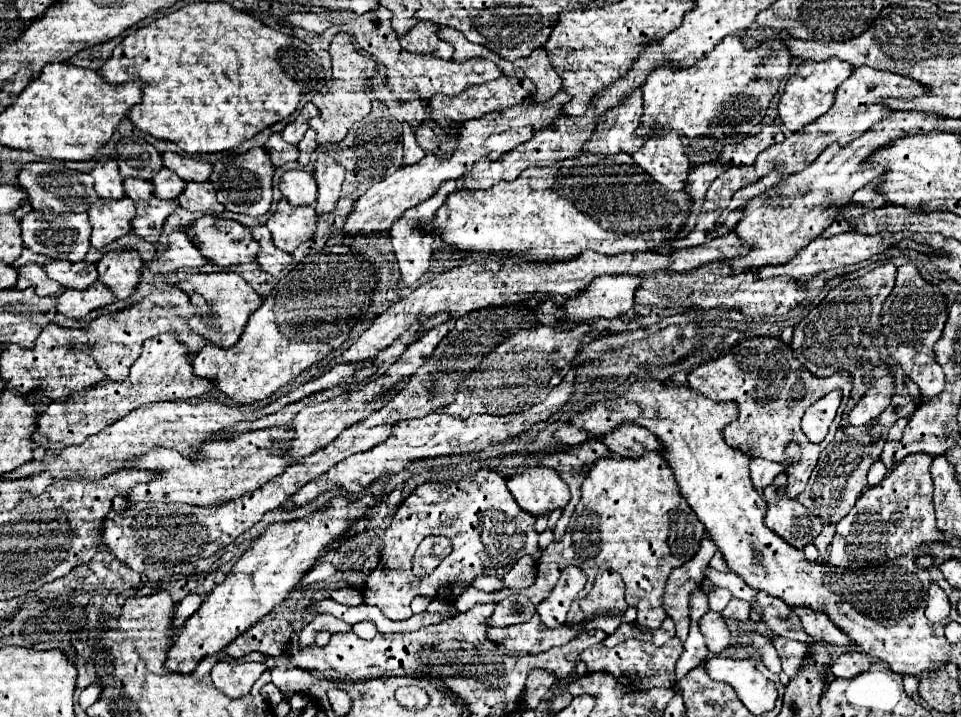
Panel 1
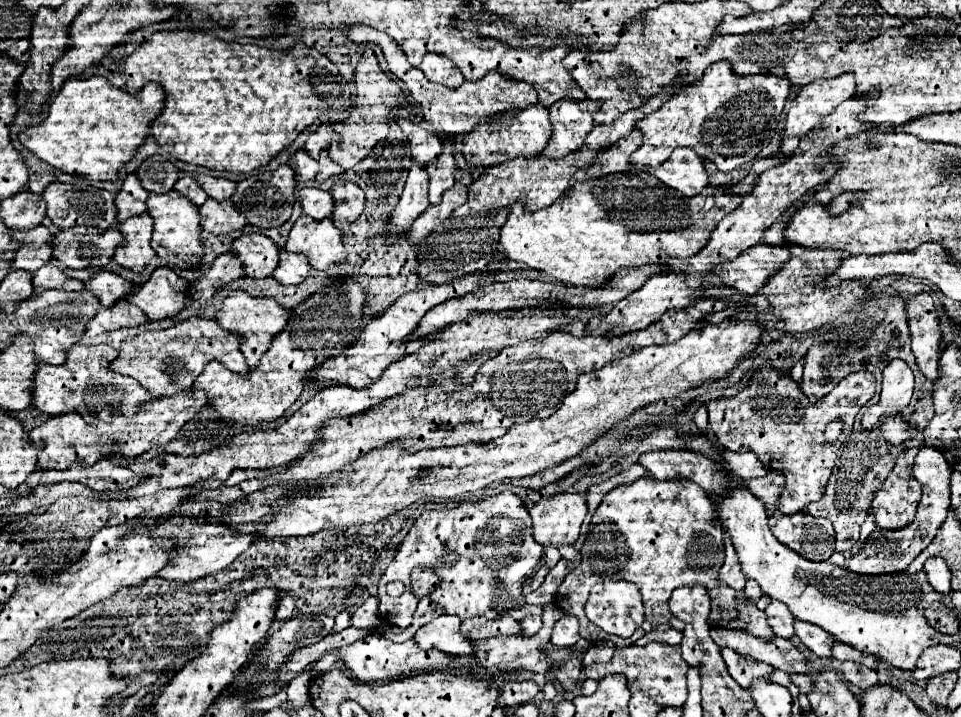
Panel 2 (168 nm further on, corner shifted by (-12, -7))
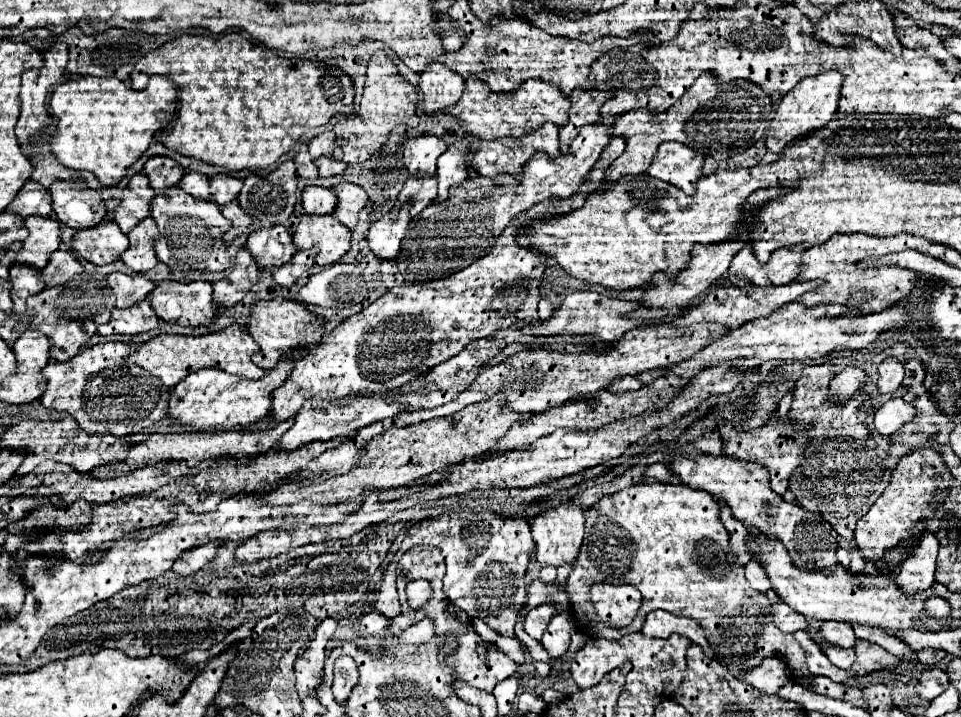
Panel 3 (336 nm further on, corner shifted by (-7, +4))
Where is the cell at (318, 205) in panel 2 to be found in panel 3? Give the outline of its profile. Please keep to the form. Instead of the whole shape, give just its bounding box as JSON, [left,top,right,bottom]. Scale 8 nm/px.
[301,185,337,215]

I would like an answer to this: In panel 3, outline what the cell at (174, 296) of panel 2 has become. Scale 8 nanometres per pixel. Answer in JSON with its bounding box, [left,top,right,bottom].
[147,281,215,327]

